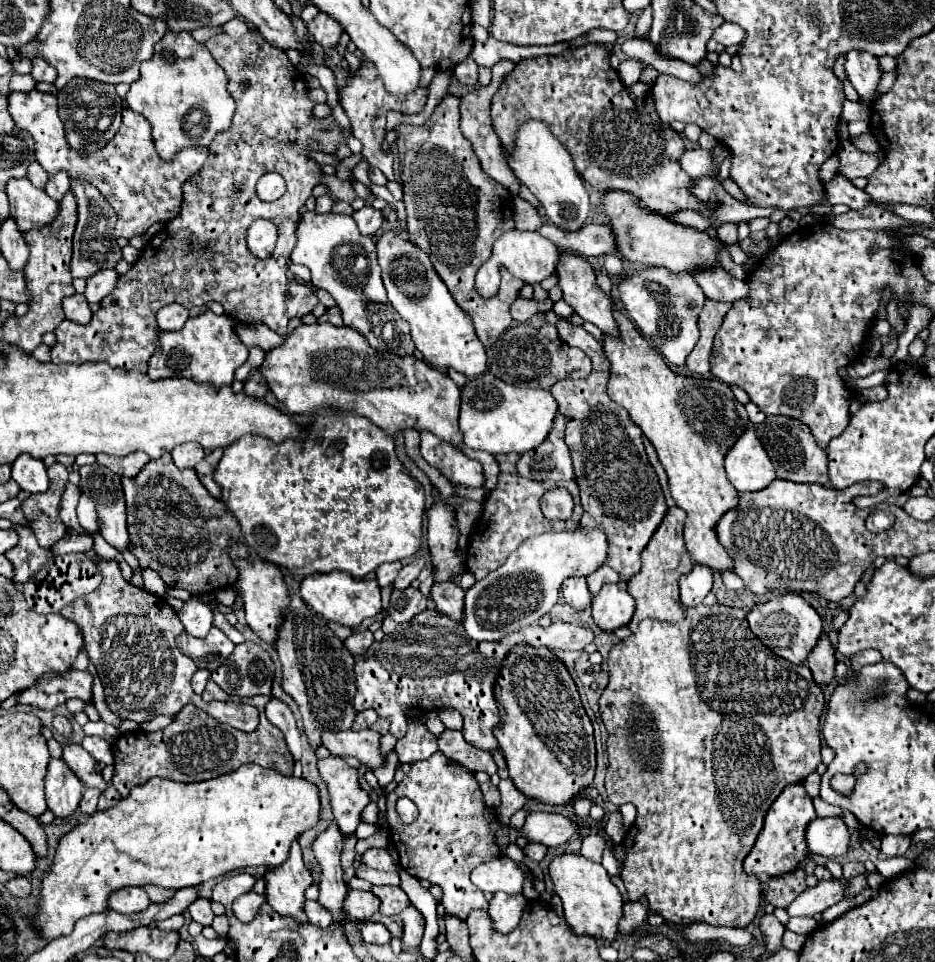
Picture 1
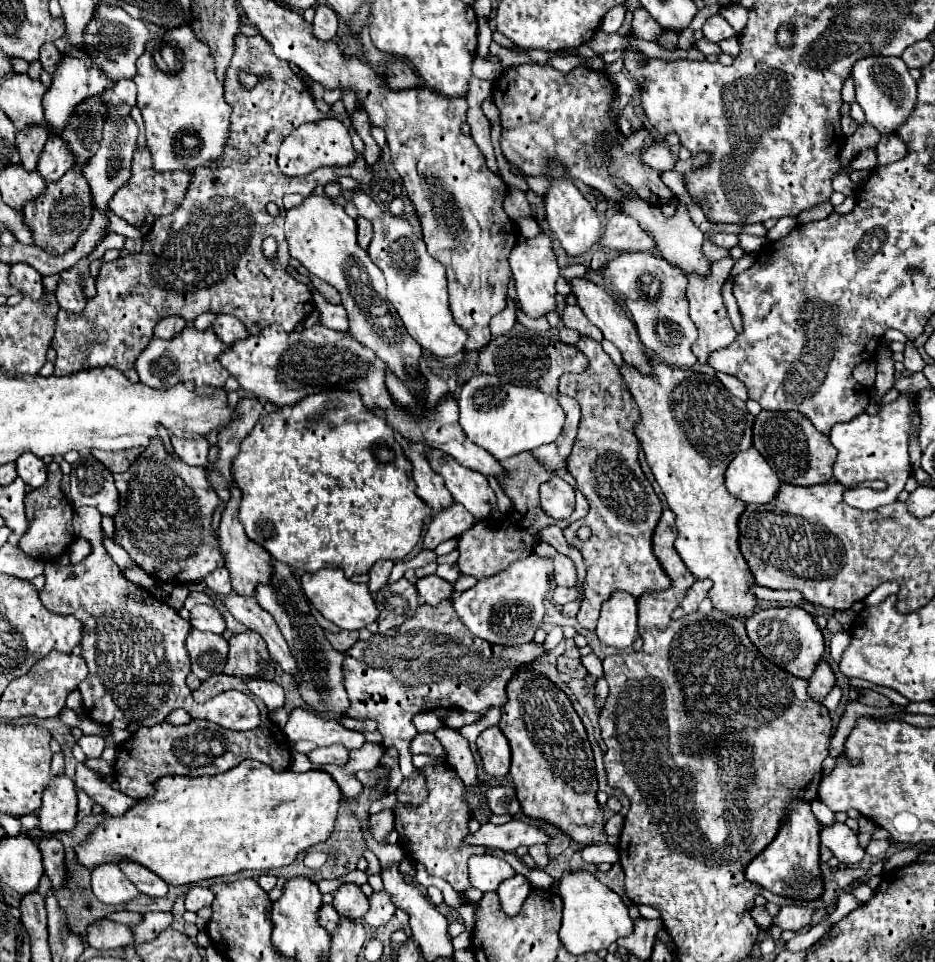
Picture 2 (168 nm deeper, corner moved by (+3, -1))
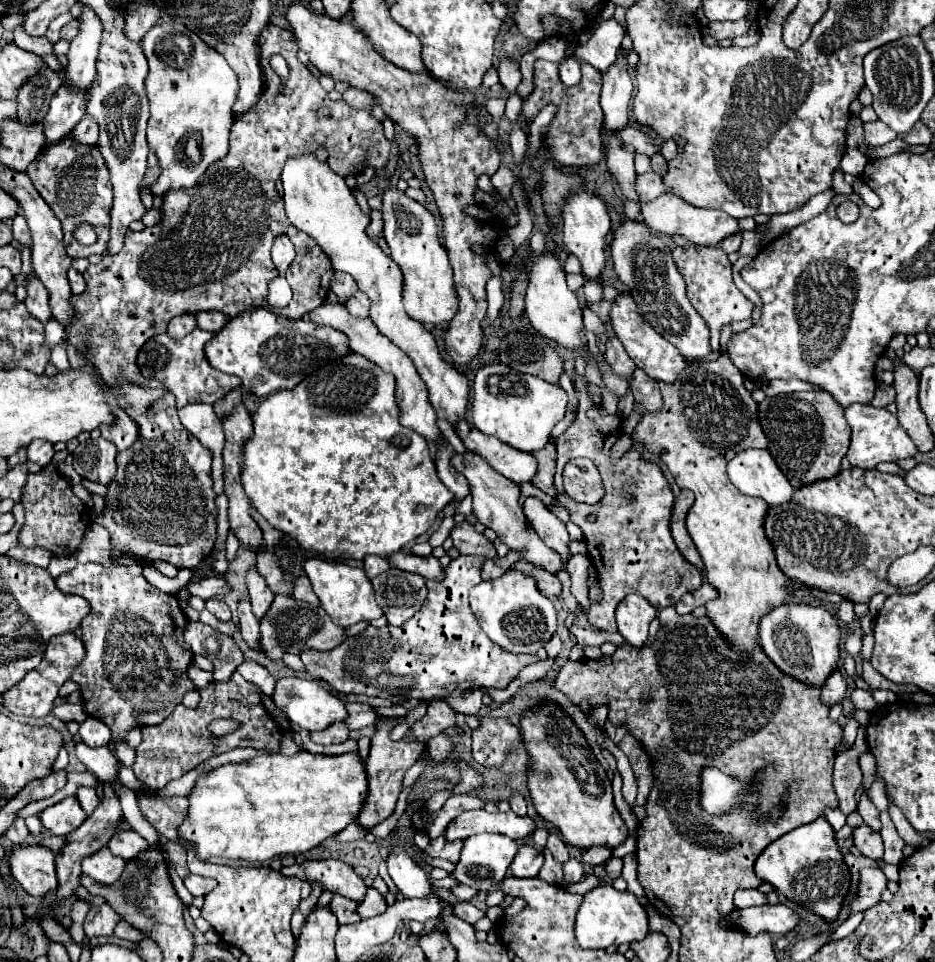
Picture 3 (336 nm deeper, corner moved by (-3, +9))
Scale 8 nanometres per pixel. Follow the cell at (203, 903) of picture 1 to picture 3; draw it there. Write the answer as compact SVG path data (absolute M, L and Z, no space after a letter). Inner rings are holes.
M189 875L183 883L193 897L205 897L207 893L211 893L215 889L215 879L199 877L199 875Z

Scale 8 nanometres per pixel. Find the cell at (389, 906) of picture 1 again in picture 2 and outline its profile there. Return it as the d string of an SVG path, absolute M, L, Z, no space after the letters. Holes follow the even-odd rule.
M379 891L369 897L369 911L363 915L363 921L371 927L381 927L393 917L393 913L395 913L395 909L393 909L393 903L389 901L387 893Z

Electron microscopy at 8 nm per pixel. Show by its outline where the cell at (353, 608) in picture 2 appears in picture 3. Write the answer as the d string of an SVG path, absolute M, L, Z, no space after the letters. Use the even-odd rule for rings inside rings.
M315 557L315 559L309 559L305 563L305 573L307 573L309 581L313 583L313 591L319 597L323 609L327 611L327 615L331 617L331 621L335 625L351 627L359 621L371 621L371 619L379 619L383 615L381 607L375 601L371 581L367 579L363 569Z

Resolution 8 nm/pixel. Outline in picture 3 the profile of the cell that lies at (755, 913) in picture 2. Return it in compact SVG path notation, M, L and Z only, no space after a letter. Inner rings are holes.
M739 889L735 893L735 907L745 909L745 907L759 907L767 905L767 895L757 891L757 889Z

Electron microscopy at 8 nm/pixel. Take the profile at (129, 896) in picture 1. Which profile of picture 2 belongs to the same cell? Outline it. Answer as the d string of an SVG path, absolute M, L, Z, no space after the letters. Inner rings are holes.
M113 863L99 865L91 871L91 889L99 901L109 905L123 905L139 893L135 885L129 885L129 881L125 881L121 869Z

